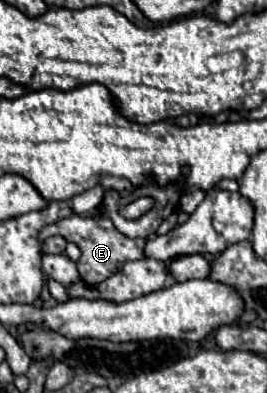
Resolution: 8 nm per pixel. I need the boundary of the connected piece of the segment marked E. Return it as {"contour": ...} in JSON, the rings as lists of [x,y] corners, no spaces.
{"contour":[[[71,214],[67,218],[61,218],[49,226],[45,226],[41,230],[41,236],[63,236],[67,242],[73,242],[79,246],[81,250],[81,258],[77,262],[77,270],[81,274],[81,280],[85,280],[87,284],[97,284],[105,278],[109,278],[123,262],[127,260],[141,260],[143,258],[143,246],[145,246],[145,238],[127,238],[125,234],[121,234],[115,224],[109,218],[97,216],[79,216],[79,214]]]}

